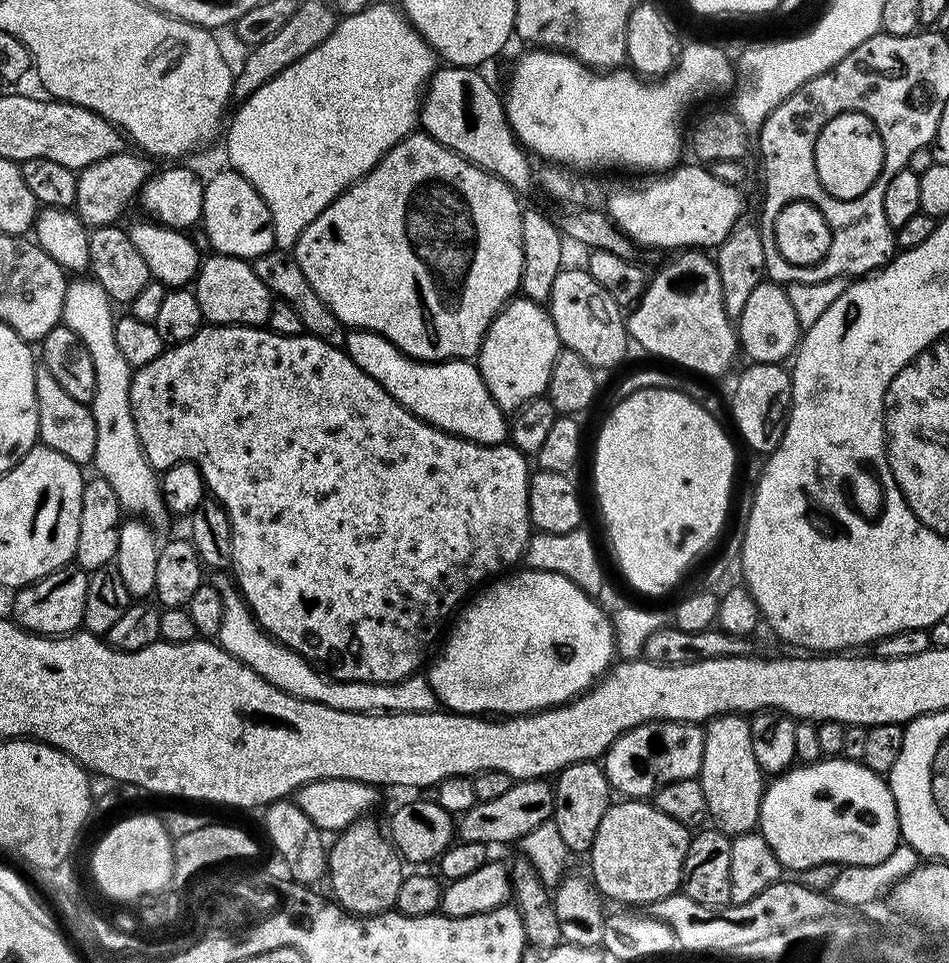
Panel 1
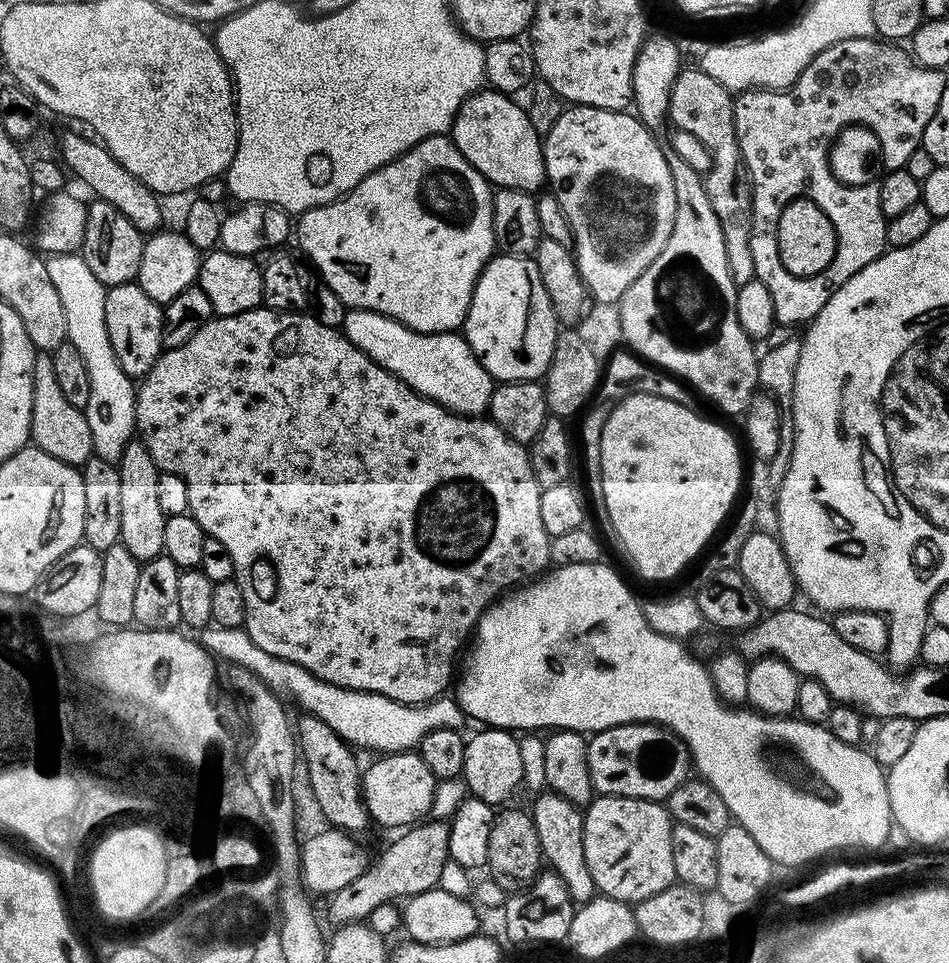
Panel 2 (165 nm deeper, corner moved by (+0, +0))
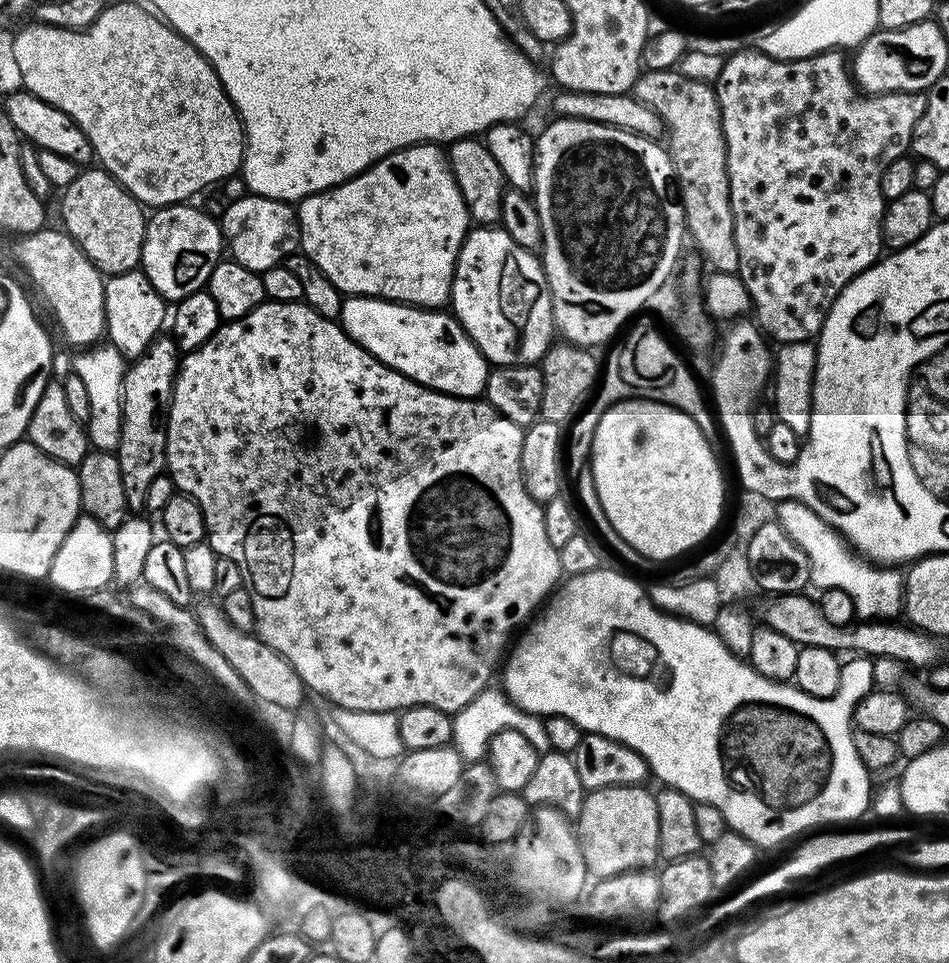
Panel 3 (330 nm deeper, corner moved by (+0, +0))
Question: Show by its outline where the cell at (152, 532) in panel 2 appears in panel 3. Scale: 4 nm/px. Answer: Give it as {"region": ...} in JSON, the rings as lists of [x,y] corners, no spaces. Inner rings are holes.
{"region":[[[164,334],[145,347],[142,355],[127,365],[122,386],[122,430],[116,447],[118,467],[122,470],[122,486],[126,490],[129,509],[145,507],[147,491],[154,478],[165,475],[168,411],[172,405],[172,391],[182,359],[176,341]]]}

